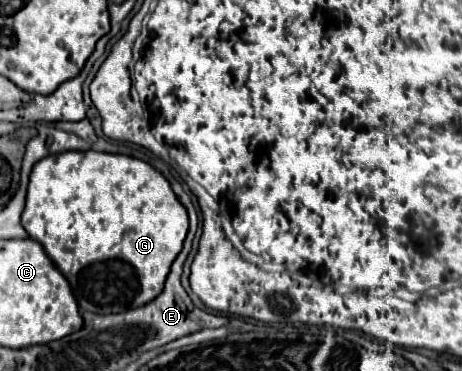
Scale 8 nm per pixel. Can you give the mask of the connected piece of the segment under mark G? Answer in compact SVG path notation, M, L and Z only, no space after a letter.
M88 150L88 152L62 152L62 154L54 154L54 156L48 156L48 158L36 162L36 166L32 168L32 174L30 174L30 182L28 182L26 208L22 212L22 226L32 240L36 240L44 246L46 254L54 260L58 270L66 276L66 280L70 282L72 292L78 300L78 306L82 310L88 310L94 314L116 314L116 312L124 312L130 308L140 308L148 302L152 302L162 292L170 266L176 260L176 256L180 254L182 242L186 238L188 214L186 214L186 208L176 198L176 194L172 192L168 180L150 164L136 160L132 156L124 156L124 154L106 154L106 152Z

